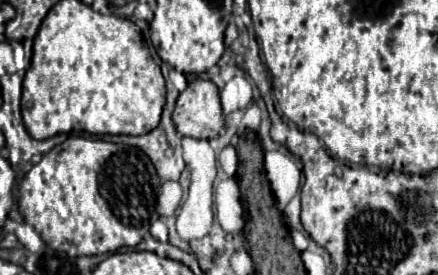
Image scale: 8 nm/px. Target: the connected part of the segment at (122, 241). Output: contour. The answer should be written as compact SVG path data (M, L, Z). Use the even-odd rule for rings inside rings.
M76 135L68 137L62 145L56 145L26 173L20 183L18 209L24 221L30 223L54 251L70 257L102 255L120 247L136 247L144 239L150 229L150 217L156 207L156 193L160 185L162 181L142 149Z

